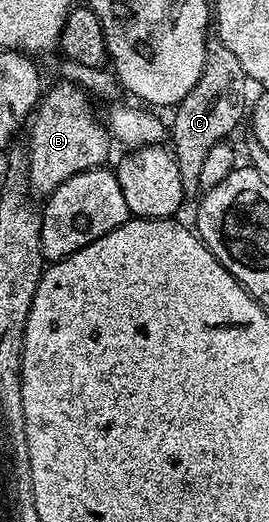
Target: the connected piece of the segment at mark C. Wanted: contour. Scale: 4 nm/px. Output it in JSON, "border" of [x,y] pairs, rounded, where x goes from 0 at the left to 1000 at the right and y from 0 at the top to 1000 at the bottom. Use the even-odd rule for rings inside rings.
{"border":[[[781,71],[766,77],[766,107],[758,109],[758,132],[743,140],[743,155],[729,155],[729,163],[714,163],[714,170],[688,182],[677,192],[643,207],[647,230],[625,236],[625,266],[639,276],[647,307],[669,324],[669,347],[677,349],[680,375],[732,375],[743,366],[743,330],[758,308],[773,303],[773,291],[788,285],[788,278],[829,272],[885,243],[885,234],[903,234],[907,222],[922,213],[922,190],[914,197],[914,159],[922,148],[907,140],[907,132],[892,125],[892,117],[877,117],[862,94],[836,90],[807,71]]]}

